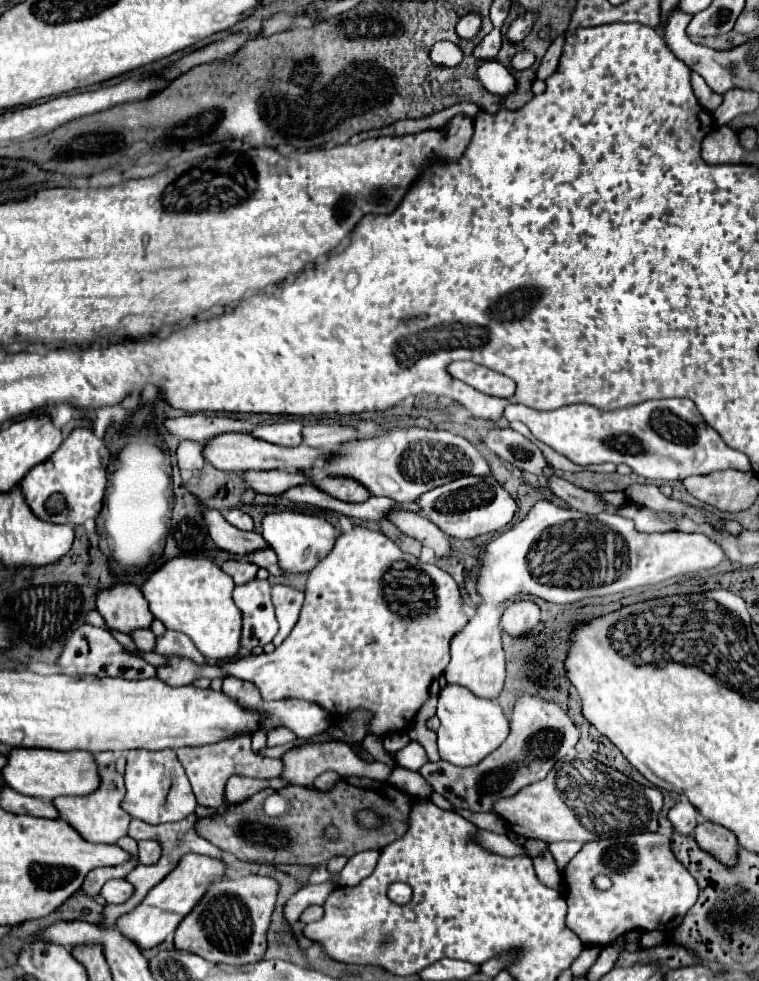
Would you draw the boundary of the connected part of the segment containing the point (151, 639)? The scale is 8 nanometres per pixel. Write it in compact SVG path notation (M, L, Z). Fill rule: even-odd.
M137 629L131 633L131 639L133 643L137 645L139 651L153 651L153 645L155 645L155 635L151 629Z

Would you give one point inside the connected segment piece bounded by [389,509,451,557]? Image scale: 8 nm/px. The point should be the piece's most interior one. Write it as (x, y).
(411, 524)

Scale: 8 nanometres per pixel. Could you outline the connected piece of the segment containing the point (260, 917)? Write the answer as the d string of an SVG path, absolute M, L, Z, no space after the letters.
M243 875L239 879L223 877L211 883L211 889L203 895L203 901L191 909L187 917L175 929L175 947L195 953L211 963L247 965L265 955L269 917L277 899L277 881L261 875Z

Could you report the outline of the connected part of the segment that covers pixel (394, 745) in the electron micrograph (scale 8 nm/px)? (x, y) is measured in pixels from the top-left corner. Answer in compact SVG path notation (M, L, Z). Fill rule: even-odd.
M393 733L383 738L383 747L389 753L396 753L398 750L405 747L410 741L408 735Z

